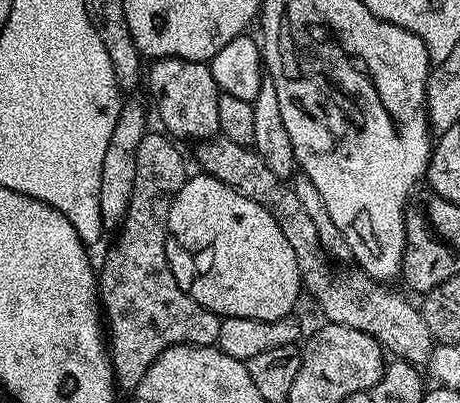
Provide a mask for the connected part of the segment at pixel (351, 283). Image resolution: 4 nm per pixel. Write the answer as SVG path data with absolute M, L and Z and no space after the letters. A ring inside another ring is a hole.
M210 137L198 142L196 147L197 163L201 166L198 168L204 174L215 177L219 181L223 181L223 185L251 197L251 201L263 205L263 209L267 209L267 213L271 213L271 217L275 217L275 225L279 225L279 229L283 229L283 237L287 237L291 249L295 252L295 261L299 261L299 273L301 274L304 290L308 294L309 291L313 294L314 301L321 306L322 313L326 315L324 318L328 322L335 325L345 325L350 329L357 329L360 333L367 333L367 336L373 337L377 343L380 343L390 356L403 359L405 362L414 365L428 364L429 355L433 351L435 342L431 330L427 329L427 324L423 321L418 304L416 302L408 303L399 292L392 291L389 288L392 286L384 285L360 269L337 271L332 275L329 272L330 260L327 258L323 245L320 244L314 222L311 221L310 216L303 209L302 202L296 197L292 186L288 182L278 179L275 173L271 173L271 169L267 169L267 165L263 165L263 157L259 157L252 147L235 145L235 141L224 137Z

